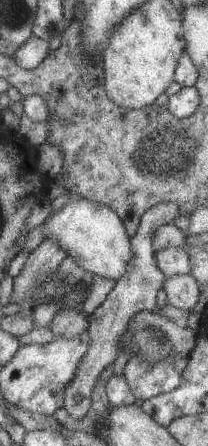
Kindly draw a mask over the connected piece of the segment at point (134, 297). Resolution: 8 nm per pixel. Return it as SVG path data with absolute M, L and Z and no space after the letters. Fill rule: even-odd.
M176 202L154 204L140 216L137 230L130 238L132 261L128 271L114 282L105 300L90 314L87 333L90 336L86 354L82 356L75 371L74 378L66 384L63 408L74 419L80 419L91 411L90 396L94 382L99 373L117 358L120 348L120 339L130 324L132 316L140 310L151 311L156 308L156 294L162 288L164 274L157 268L152 249L152 236L159 226L171 223L173 218L181 215Z

